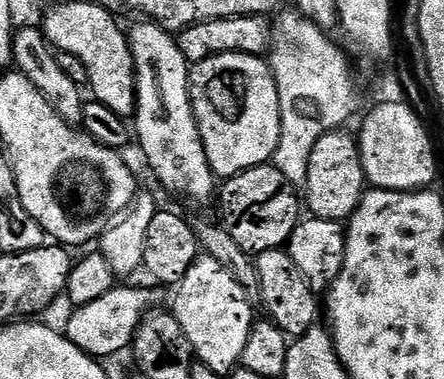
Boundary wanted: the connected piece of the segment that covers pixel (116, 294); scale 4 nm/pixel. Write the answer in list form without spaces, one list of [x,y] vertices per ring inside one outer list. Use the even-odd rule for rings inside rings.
[[[123,283],[101,295],[101,299],[93,299],[93,303],[78,306],[74,310],[75,314],[67,321],[66,337],[74,345],[81,347],[81,351],[96,359],[111,357],[114,353],[121,352],[126,345],[128,348],[135,340],[139,324],[158,306],[155,304],[163,297],[162,288],[151,288],[155,289],[134,289],[131,283]]]

